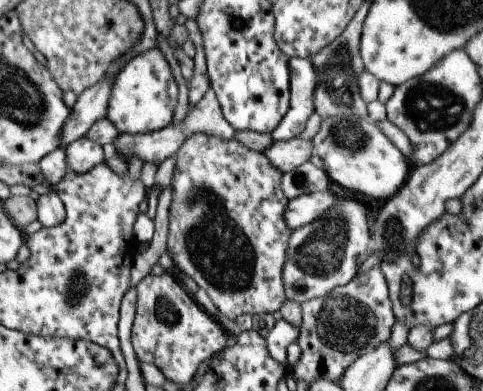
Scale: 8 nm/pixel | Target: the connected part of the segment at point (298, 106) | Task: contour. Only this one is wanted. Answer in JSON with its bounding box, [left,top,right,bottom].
[270,58,316,142]

